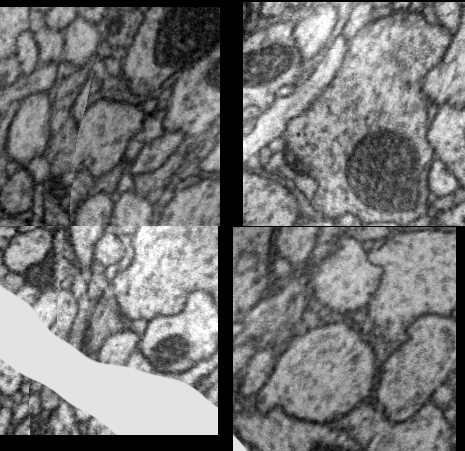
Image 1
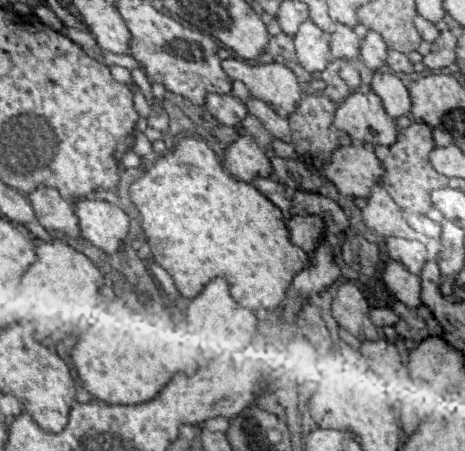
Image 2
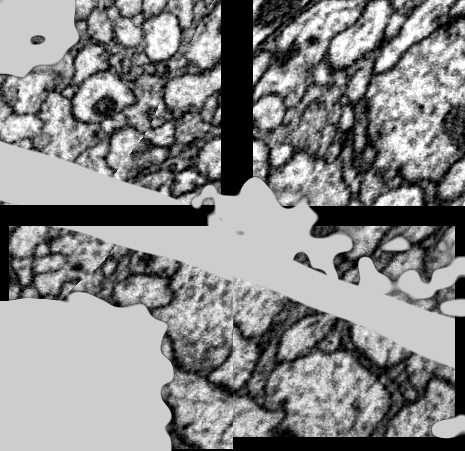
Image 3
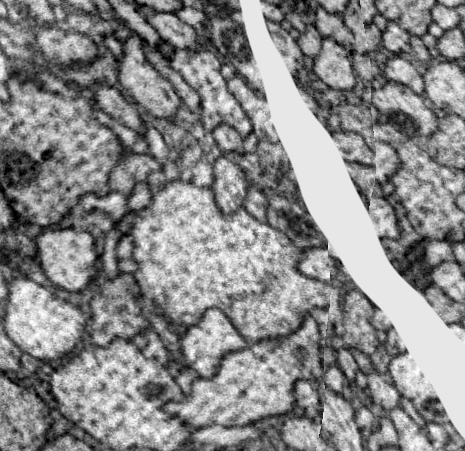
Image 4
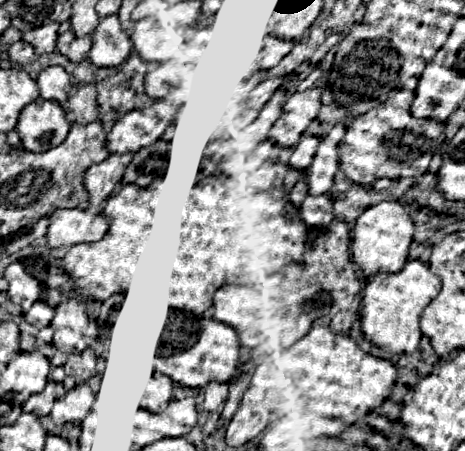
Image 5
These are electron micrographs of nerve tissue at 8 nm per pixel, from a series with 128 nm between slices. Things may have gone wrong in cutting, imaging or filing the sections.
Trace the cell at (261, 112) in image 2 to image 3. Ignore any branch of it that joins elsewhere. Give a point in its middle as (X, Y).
(160, 137)

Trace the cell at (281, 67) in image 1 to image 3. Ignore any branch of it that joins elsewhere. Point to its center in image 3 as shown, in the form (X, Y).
(302, 45)

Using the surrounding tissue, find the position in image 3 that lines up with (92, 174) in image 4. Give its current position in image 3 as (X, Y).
(389, 133)

